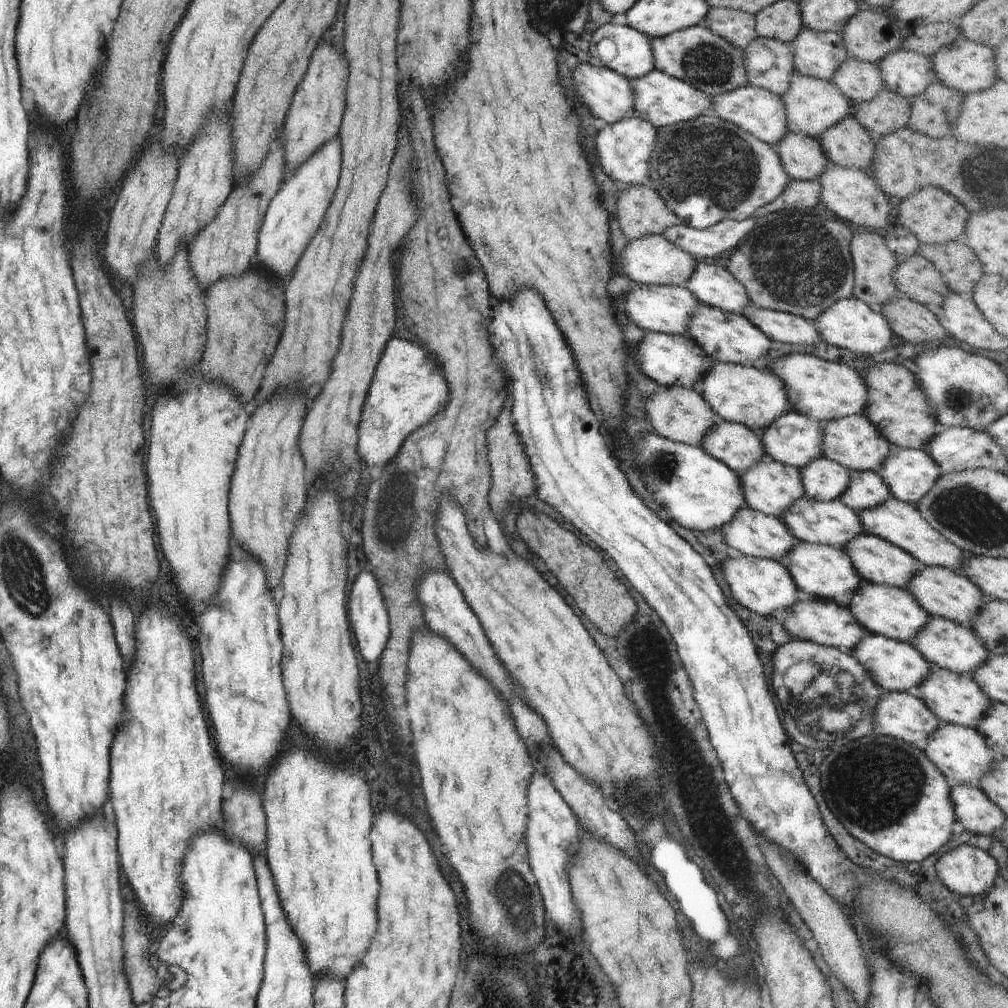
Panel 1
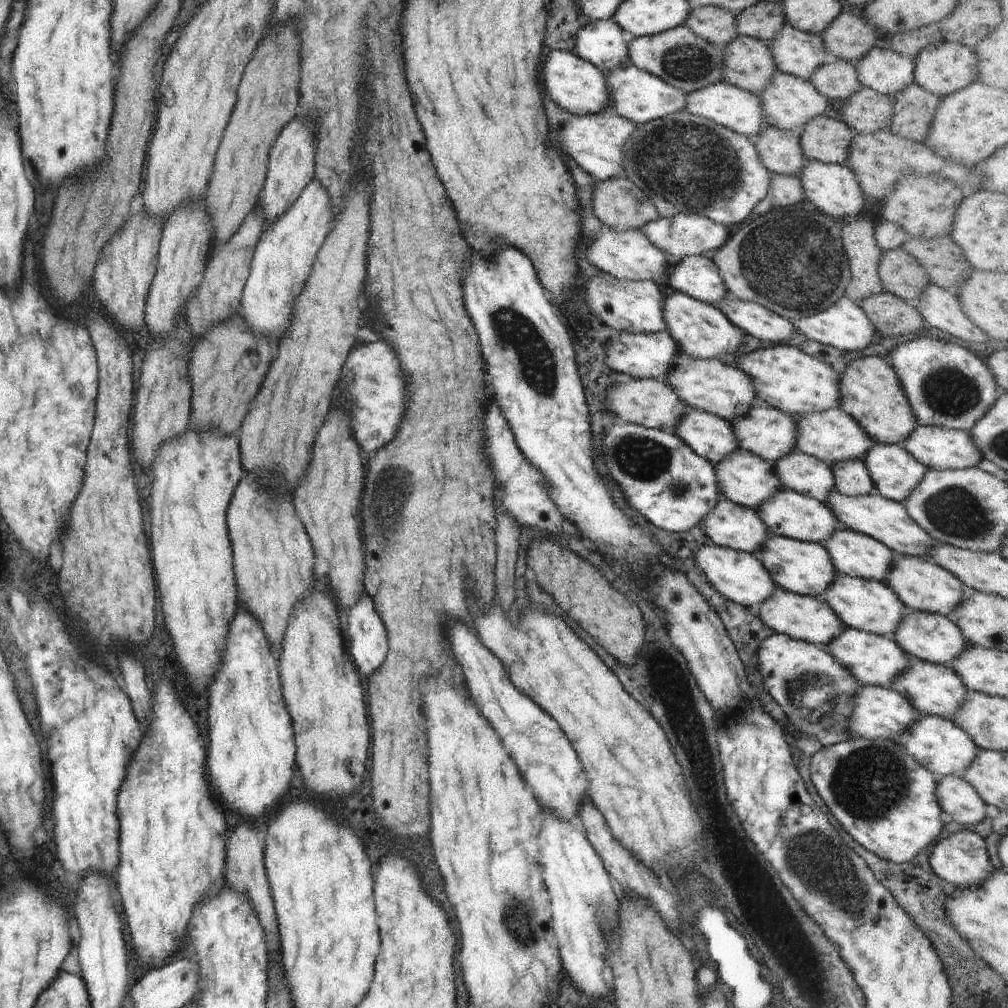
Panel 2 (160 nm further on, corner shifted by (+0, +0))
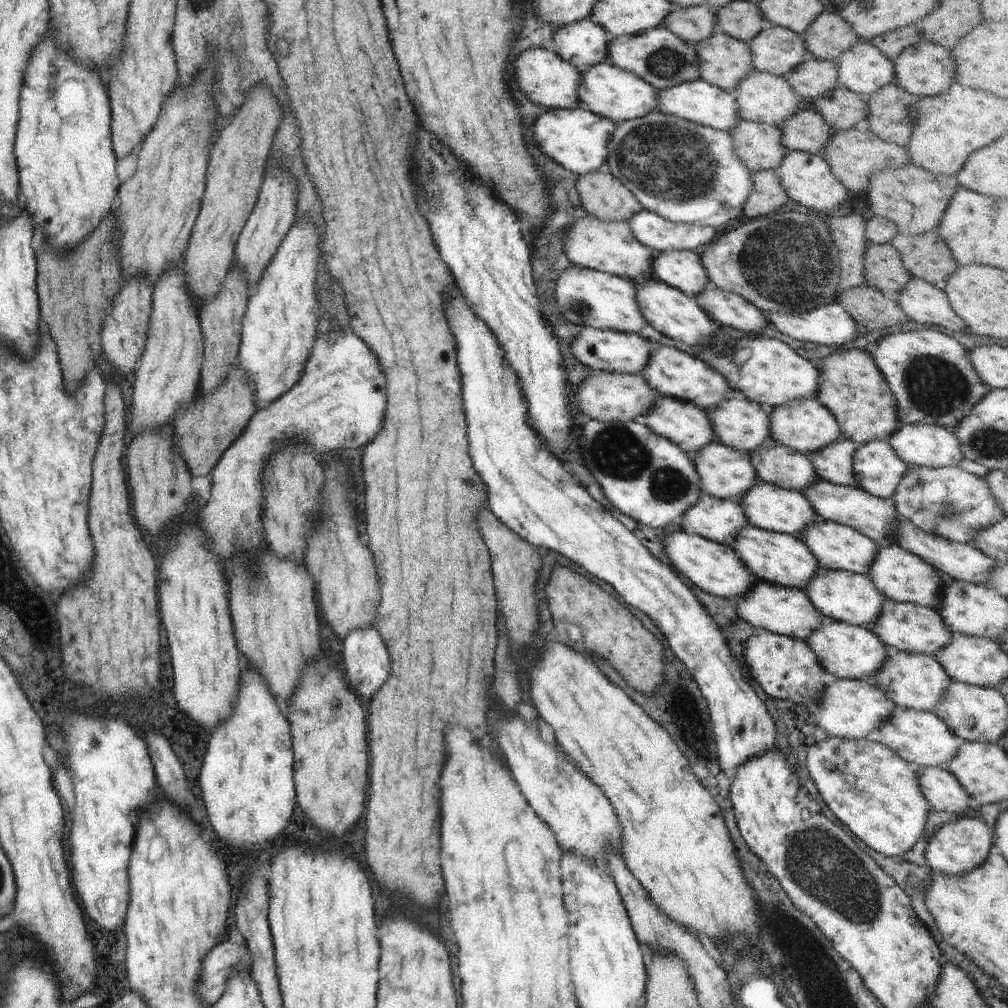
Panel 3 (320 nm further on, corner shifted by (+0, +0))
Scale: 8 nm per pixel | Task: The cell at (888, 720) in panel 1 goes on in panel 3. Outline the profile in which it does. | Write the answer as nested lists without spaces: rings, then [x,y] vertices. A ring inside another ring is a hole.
[[[836,679],[821,690],[817,707],[809,713],[811,723],[826,730],[828,736],[841,739],[864,739],[868,732],[876,730],[888,718],[895,704],[885,692],[866,679]]]

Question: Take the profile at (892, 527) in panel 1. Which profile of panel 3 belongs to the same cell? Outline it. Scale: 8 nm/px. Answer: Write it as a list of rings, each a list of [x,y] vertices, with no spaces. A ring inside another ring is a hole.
[[[820,478],[816,483],[812,483],[803,494],[810,501],[818,519],[849,526],[868,536],[878,548],[893,544],[893,528],[896,531],[899,516],[893,506],[886,505],[883,498],[872,496],[858,486],[835,485]]]

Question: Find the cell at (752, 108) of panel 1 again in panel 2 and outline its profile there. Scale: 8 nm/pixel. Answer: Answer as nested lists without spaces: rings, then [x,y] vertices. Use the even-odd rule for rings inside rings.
[[[723,80],[689,92],[685,96],[684,111],[713,120],[716,124],[721,124],[742,136],[752,139],[755,139],[757,134],[768,126],[763,120],[761,100],[758,98],[758,95],[742,90]]]

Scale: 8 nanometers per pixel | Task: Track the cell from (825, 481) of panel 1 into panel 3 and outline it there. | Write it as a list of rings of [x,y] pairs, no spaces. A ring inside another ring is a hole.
[[[772,437],[757,451],[750,452],[750,456],[758,481],[803,494],[818,480],[808,455],[776,443]]]

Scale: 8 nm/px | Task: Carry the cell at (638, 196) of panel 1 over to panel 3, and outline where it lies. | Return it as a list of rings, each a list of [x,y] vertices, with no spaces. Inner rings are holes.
[[[606,164],[597,171],[587,172],[579,176],[576,181],[576,190],[579,194],[584,210],[590,216],[595,216],[603,221],[627,221],[632,215],[642,210],[642,205],[630,192],[619,178],[616,178]]]

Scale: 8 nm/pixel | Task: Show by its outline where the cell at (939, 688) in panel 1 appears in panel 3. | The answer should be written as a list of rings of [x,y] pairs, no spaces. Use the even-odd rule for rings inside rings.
[[[889,647],[885,663],[871,678],[872,684],[888,695],[896,707],[932,712],[950,681],[942,665],[932,655],[902,652]]]

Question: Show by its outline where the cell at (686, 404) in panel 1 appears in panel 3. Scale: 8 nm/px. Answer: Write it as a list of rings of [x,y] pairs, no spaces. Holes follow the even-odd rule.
[[[595,371],[577,386],[575,404],[577,408],[591,419],[602,422],[625,423],[636,420],[639,416],[651,411],[658,394],[647,383],[641,374],[611,373]]]

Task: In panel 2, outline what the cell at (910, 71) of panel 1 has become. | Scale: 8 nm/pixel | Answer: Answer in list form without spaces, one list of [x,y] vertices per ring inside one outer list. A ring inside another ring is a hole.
[[[874,45],[856,62],[862,86],[881,95],[894,96],[914,81],[914,59]]]

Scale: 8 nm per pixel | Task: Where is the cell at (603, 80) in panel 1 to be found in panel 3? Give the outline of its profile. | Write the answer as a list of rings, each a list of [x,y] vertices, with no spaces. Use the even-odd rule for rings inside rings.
[[[548,47],[529,48],[522,51],[514,61],[516,84],[522,94],[534,104],[549,109],[571,109],[579,106],[577,102],[577,86],[581,83],[579,70],[563,58],[554,54]]]

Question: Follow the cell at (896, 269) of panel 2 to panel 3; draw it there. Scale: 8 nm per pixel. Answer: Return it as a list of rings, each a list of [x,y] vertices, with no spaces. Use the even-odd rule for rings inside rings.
[[[868,243],[864,258],[865,282],[893,298],[912,278],[899,252],[890,244]]]

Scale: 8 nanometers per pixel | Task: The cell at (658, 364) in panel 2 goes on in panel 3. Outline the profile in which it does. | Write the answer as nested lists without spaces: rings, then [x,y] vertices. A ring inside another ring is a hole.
[[[582,326],[580,332],[571,342],[572,354],[584,366],[595,371],[611,373],[641,374],[649,362],[650,343],[638,333],[625,333],[608,329],[595,329]]]

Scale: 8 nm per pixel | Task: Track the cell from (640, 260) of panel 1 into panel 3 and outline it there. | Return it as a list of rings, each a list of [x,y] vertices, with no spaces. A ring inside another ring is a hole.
[[[590,215],[574,222],[569,228],[564,248],[572,265],[626,277],[636,283],[644,280],[644,273],[650,270],[651,262],[656,256],[653,250],[635,239],[628,222],[603,221]]]

